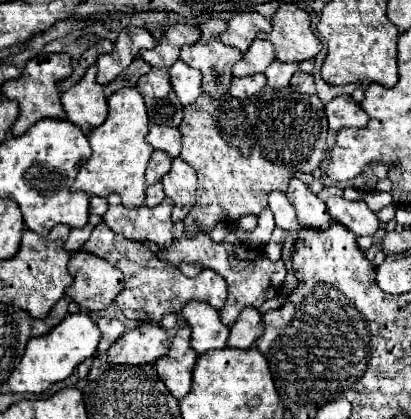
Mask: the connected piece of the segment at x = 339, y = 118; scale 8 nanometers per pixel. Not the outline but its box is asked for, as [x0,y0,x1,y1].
[326,96,368,144]

